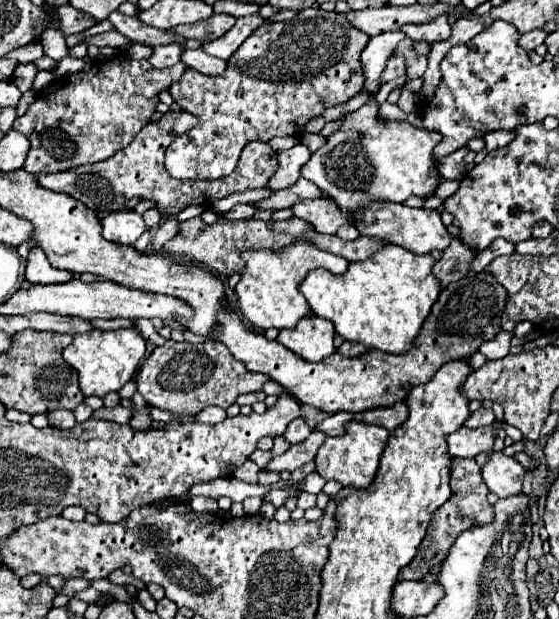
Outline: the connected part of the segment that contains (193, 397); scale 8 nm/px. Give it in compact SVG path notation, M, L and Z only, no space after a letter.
M168 339L164 345L156 347L148 359L144 359L136 375L138 393L148 401L148 405L172 411L178 417L196 415L210 405L228 409L238 395L260 391L268 379L268 375L248 371L242 361L236 361L230 355L224 343L212 339L206 339L200 345Z

